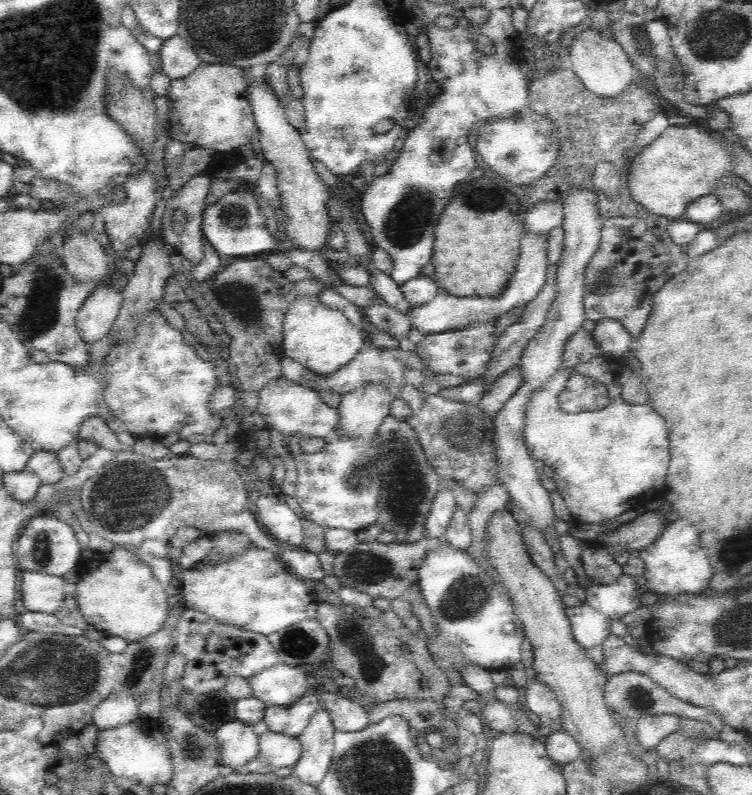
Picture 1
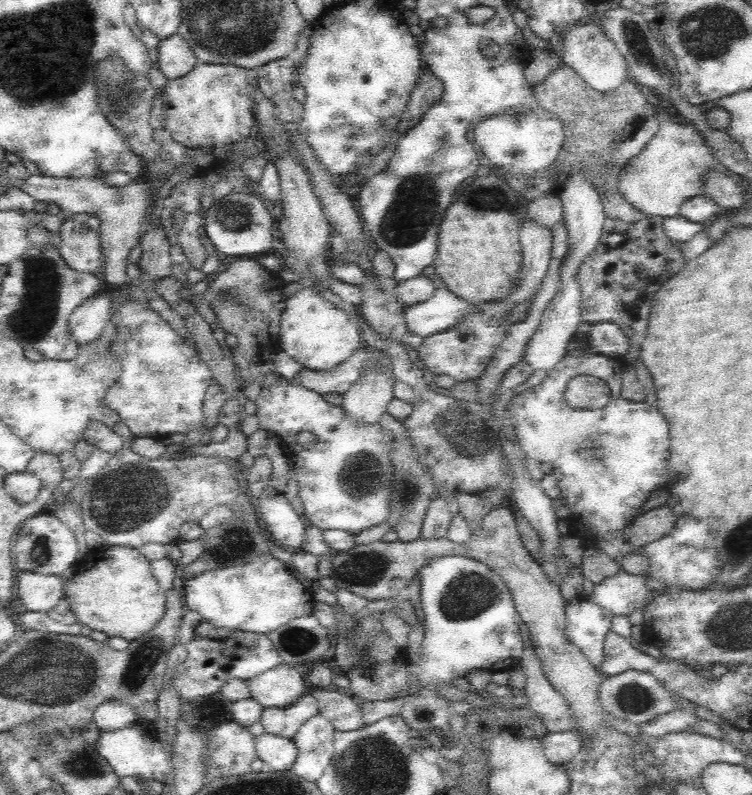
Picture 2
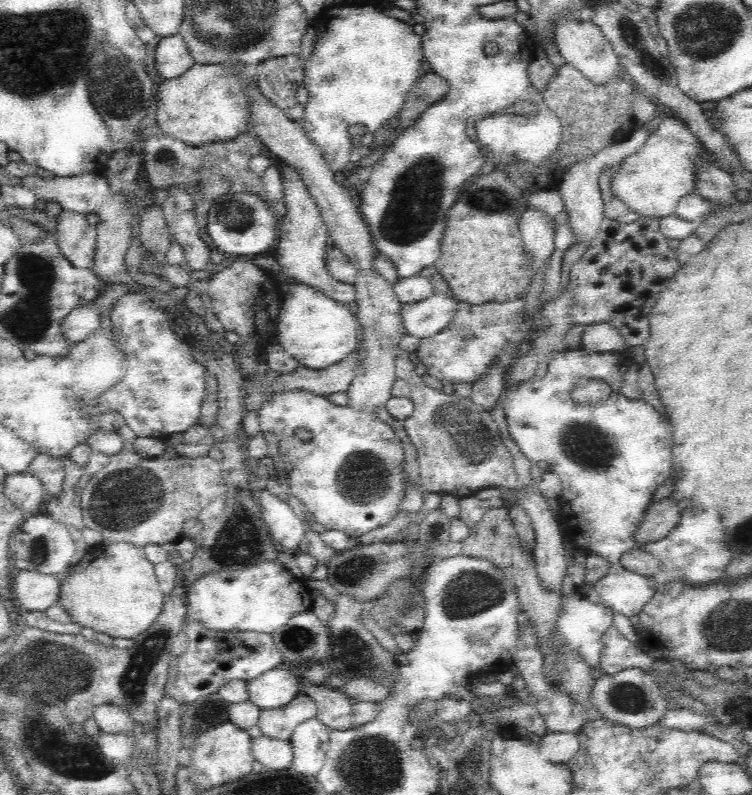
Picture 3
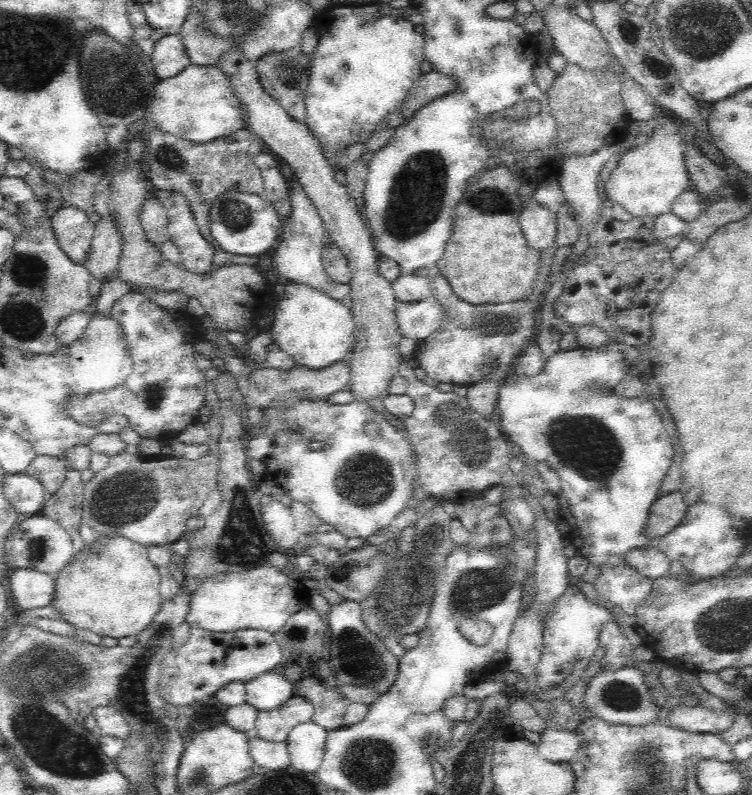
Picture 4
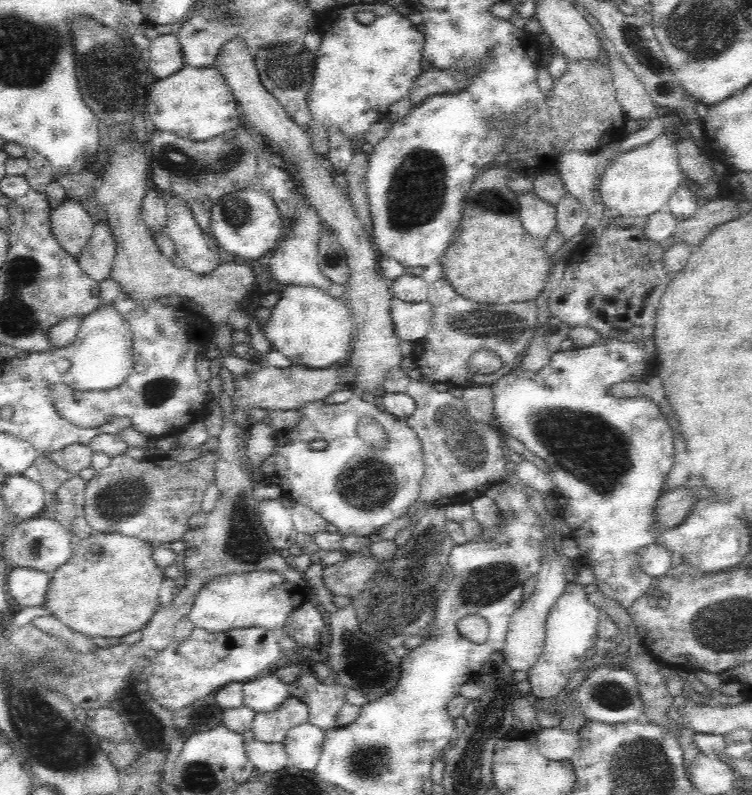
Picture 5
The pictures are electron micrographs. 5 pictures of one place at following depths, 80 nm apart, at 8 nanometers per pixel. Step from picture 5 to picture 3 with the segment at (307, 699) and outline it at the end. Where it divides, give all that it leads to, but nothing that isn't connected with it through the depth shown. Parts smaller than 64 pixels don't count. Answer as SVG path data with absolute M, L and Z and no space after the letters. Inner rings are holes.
M301 680L300 693L310 696L317 706L316 718L329 729L342 730L353 727L352 704L344 692L329 685L318 686Z

